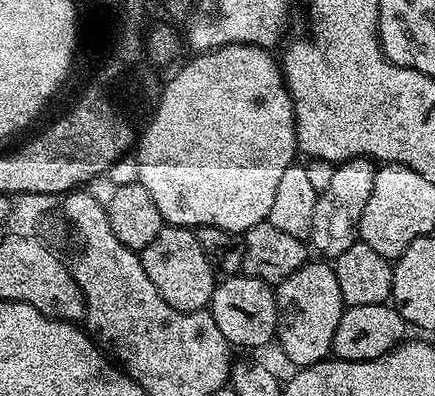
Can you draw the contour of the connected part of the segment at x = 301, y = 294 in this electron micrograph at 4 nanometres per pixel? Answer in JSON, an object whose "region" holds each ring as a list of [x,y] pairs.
{"region":[[[306,262],[302,268],[299,270],[295,270],[295,274],[291,274],[287,279],[281,281],[280,284],[276,285],[275,295],[277,297],[277,335],[276,339],[278,341],[281,340],[281,348],[285,351],[285,356],[290,360],[291,363],[297,364],[298,369],[306,368],[308,364],[318,364],[319,361],[326,359],[332,353],[333,350],[333,339],[335,338],[335,330],[339,326],[339,318],[343,313],[345,313],[345,309],[347,307],[345,303],[345,299],[343,298],[343,294],[339,290],[339,278],[335,274],[335,270],[333,269],[333,264],[329,262],[321,262],[325,264],[313,264],[314,262]]]}

